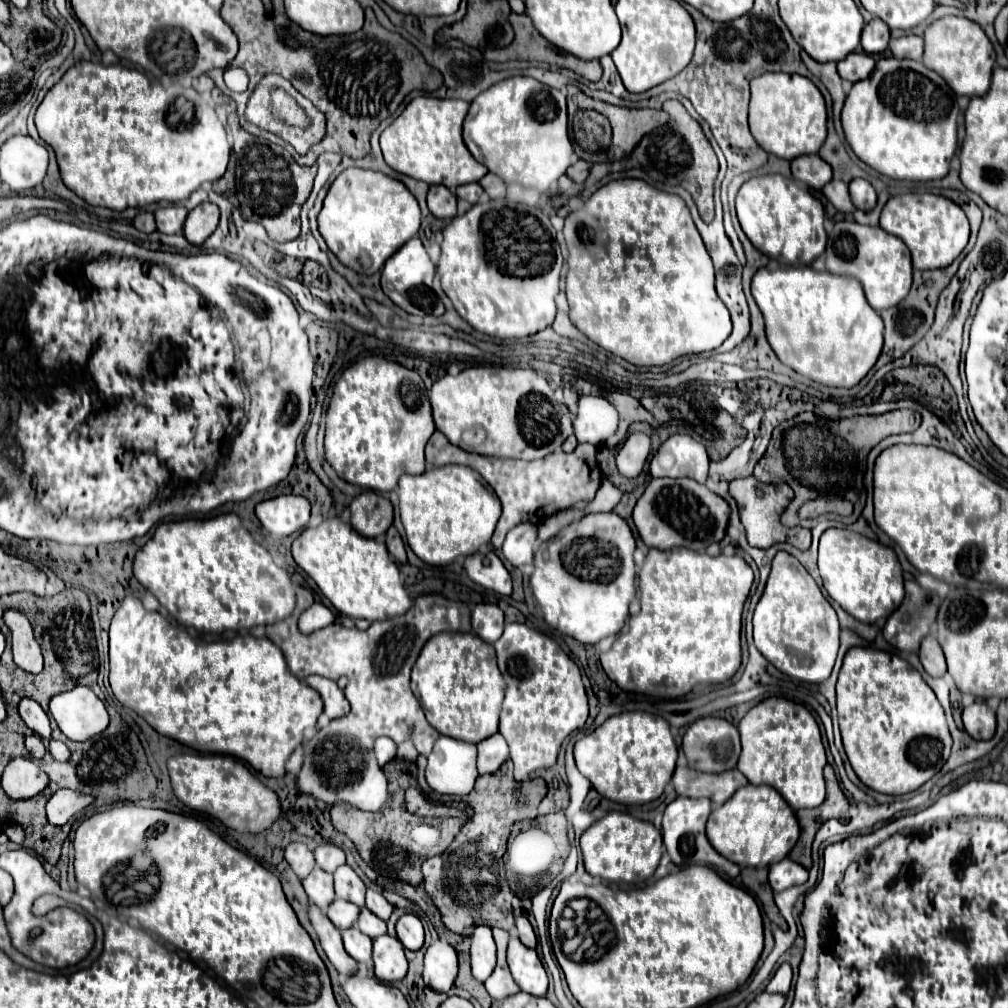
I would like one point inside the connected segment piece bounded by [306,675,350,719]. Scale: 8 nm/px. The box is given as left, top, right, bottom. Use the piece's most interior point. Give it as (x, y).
(335, 705)

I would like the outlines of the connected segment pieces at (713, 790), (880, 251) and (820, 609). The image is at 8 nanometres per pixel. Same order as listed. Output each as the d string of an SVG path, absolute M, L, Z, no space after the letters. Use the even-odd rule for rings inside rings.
M678 767L672 779L676 793L682 797L706 797L718 805L726 803L736 789L748 785L748 779L738 771L730 769L726 773L700 773L690 767Z
M838 221L828 235L824 255L826 271L834 275L856 277L864 287L868 303L876 311L894 307L908 295L908 289L912 285L912 261L908 247L898 237L886 233L880 227L860 225L856 221Z
M786 551L776 553L764 593L754 609L754 643L778 671L794 679L822 683L832 673L840 645L836 611L800 561Z

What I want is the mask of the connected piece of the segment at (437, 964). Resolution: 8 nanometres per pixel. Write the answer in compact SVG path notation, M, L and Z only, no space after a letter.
M444 941L430 943L424 957L424 983L434 991L450 991L458 975L456 949Z

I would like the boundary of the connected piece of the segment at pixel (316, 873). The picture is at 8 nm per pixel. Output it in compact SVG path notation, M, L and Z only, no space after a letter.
M318 867L302 881L304 889L306 889L306 895L310 897L310 901L320 907L322 911L334 901L336 893L334 893L334 879L330 873L324 873L320 871Z

